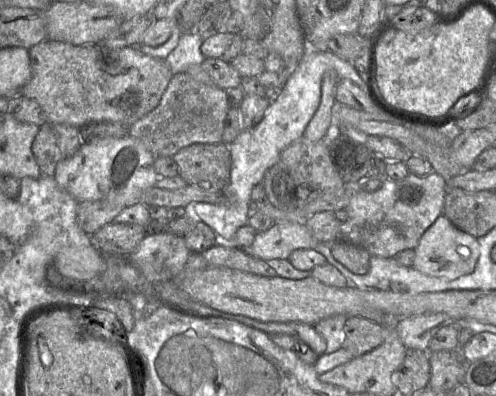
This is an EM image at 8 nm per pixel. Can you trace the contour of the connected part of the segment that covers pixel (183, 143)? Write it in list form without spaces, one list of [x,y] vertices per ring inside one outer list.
[[[179,73],[171,80],[157,107],[128,127],[130,136],[145,144],[154,157],[171,157],[192,144],[220,144],[230,106],[224,89]]]

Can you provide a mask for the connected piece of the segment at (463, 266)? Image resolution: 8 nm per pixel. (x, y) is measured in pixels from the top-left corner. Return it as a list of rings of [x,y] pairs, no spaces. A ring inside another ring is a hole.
[[[441,215],[425,231],[415,248],[413,267],[423,274],[446,280],[455,280],[471,274],[480,256],[477,238],[458,229],[444,215]]]

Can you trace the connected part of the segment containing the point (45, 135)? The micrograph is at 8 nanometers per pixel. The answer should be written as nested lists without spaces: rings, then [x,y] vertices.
[[[53,122],[39,126],[32,152],[42,176],[54,177],[58,162],[72,157],[83,143],[79,128],[74,126]]]

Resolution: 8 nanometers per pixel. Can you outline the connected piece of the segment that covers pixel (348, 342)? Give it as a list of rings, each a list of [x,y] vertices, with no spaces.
[[[348,317],[344,325],[342,348],[357,357],[377,348],[384,338],[385,329],[381,325],[365,317]]]

